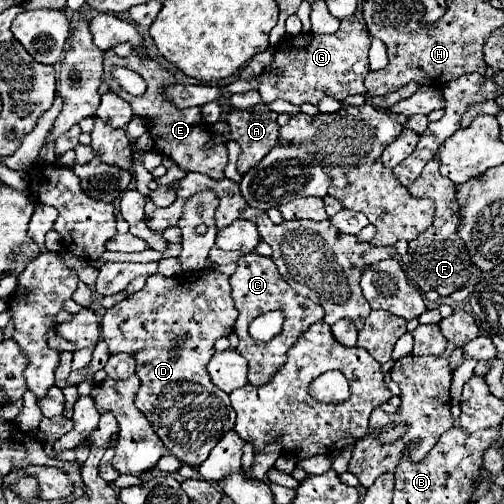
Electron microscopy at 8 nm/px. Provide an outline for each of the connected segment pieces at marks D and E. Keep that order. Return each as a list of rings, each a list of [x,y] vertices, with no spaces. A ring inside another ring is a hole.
[[[199,270],[185,272],[179,276],[149,276],[145,288],[123,302],[109,308],[101,320],[103,338],[111,350],[111,354],[125,352],[137,362],[137,376],[141,380],[141,388],[135,394],[137,408],[147,416],[157,436],[163,440],[165,448],[179,458],[183,464],[199,466],[207,460],[209,452],[223,438],[227,430],[233,430],[235,412],[229,402],[229,394],[217,390],[207,374],[207,362],[213,356],[213,342],[221,336],[229,336],[233,332],[233,324],[237,320],[237,308],[231,300],[229,276],[217,270]]]
[[[111,50],[105,52],[103,68],[105,68],[103,80],[111,86],[111,92],[115,92],[117,96],[125,98],[125,100],[131,104],[133,114],[137,114],[137,116],[141,116],[143,120],[147,120],[151,138],[153,138],[153,142],[155,142],[155,150],[157,150],[159,154],[169,156],[179,168],[185,168],[185,170],[189,170],[189,172],[201,172],[201,174],[211,176],[213,180],[225,178],[225,176],[223,176],[223,168],[227,166],[227,148],[225,148],[223,144],[205,148],[205,144],[211,140],[211,136],[209,136],[209,126],[207,126],[205,122],[201,122],[201,112],[199,112],[199,108],[195,106],[195,108],[179,110],[179,108],[175,108],[169,100],[165,100],[165,96],[163,96],[163,86],[177,82],[171,72],[167,72],[157,60],[151,60],[151,58],[139,60],[135,54],[127,56],[127,58],[119,58],[119,56],[115,56]],[[115,66],[123,66],[123,68],[135,70],[135,72],[147,82],[145,94],[133,96],[133,94],[129,94],[129,92],[125,92],[125,90],[119,86],[119,82],[113,78],[113,68],[115,68]]]

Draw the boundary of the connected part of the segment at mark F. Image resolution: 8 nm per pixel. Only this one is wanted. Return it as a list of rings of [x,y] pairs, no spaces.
[[[429,160],[421,172],[421,176],[409,186],[409,192],[419,198],[433,198],[437,204],[435,224],[429,226],[419,238],[409,242],[409,252],[403,256],[403,272],[419,292],[435,290],[441,296],[451,296],[461,288],[473,288],[479,284],[483,272],[471,262],[471,256],[465,248],[465,242],[457,236],[459,226],[459,204],[457,204],[457,188],[455,184],[439,174],[439,160]]]

